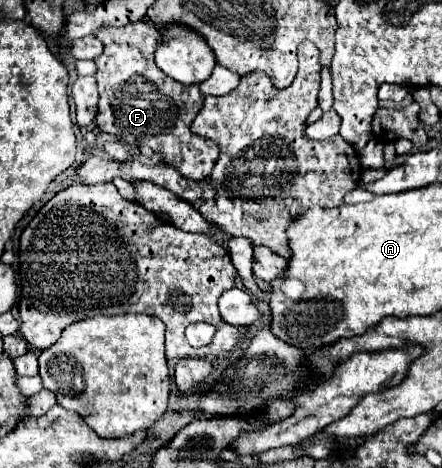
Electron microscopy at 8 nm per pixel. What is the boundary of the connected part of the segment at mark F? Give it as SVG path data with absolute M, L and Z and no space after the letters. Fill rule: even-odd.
M136 21L126 27L102 27L94 33L102 41L104 53L94 59L98 81L98 115L100 131L128 145L148 145L166 157L166 165L178 169L184 177L202 181L216 165L220 150L210 139L190 133L190 123L204 103L204 95L196 85L182 87L168 75L162 75L154 63L154 47L158 47L158 31L154 25Z

